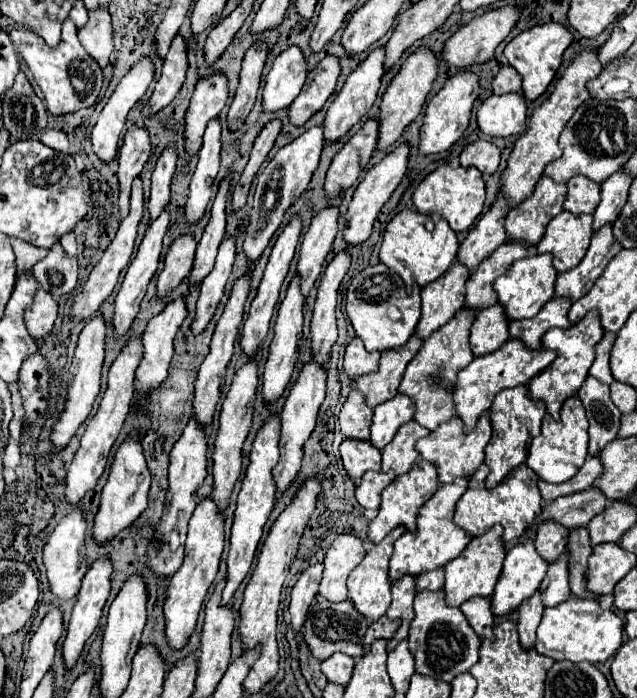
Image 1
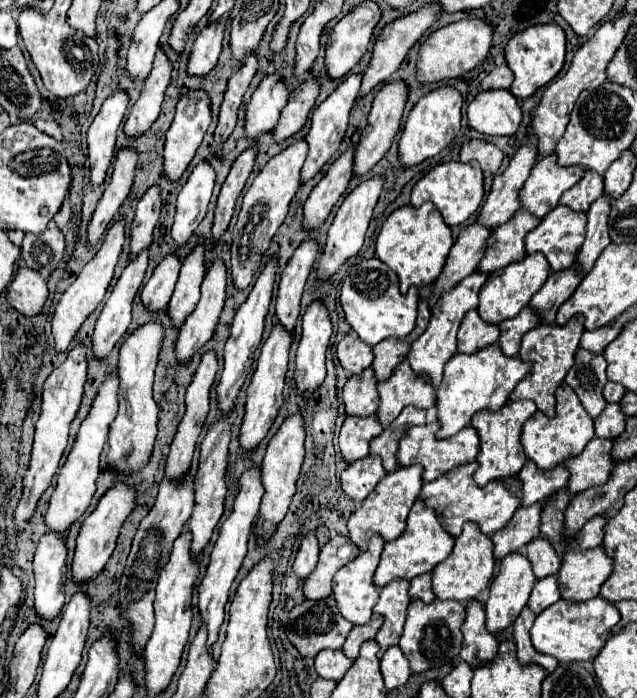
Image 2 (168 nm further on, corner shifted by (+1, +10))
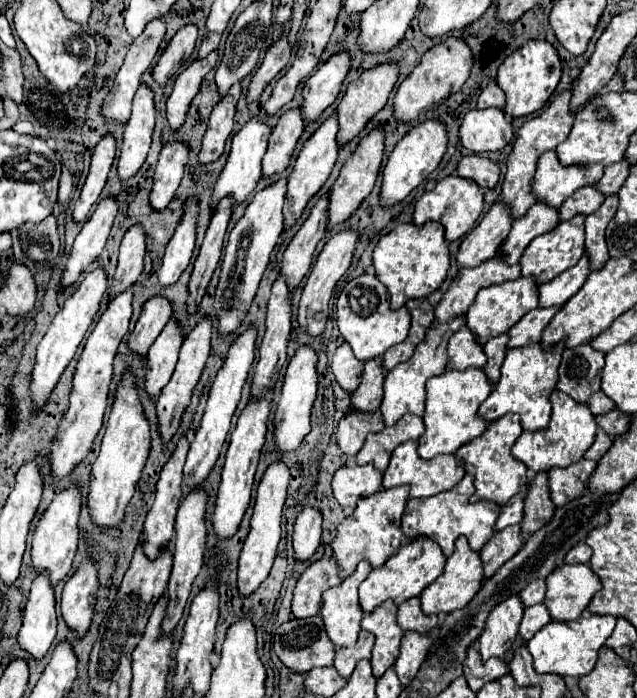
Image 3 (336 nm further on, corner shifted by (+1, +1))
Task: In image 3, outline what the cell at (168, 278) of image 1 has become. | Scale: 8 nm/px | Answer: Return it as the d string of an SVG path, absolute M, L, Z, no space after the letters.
M162 296L150 298L144 304L144 310L142 310L138 322L136 322L134 332L126 340L128 350L144 358L148 354L148 348L152 346L152 342L164 330L164 326L170 320L170 316L172 316L172 308L170 308L168 300L164 300Z

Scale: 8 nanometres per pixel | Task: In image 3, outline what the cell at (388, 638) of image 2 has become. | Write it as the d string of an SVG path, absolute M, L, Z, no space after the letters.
M384 602L374 612L366 614L362 620L362 628L376 636L376 644L370 658L374 678L380 678L388 668L392 668L392 664L398 658L404 634L402 630L398 630L398 624L394 622L396 610L398 608L392 602Z

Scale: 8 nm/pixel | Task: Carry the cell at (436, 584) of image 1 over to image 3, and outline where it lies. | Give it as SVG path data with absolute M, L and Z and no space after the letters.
M412 598L410 602L404 602L398 606L398 626L404 632L418 632L418 634L428 634L438 626L438 616L426 616L420 608L418 598Z

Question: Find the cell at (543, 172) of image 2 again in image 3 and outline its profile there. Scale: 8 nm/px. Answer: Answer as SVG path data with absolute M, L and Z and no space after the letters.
M548 150L538 158L538 168L534 176L534 194L540 202L560 208L570 194L582 186L596 186L604 174L602 164L588 166L562 166L556 152Z

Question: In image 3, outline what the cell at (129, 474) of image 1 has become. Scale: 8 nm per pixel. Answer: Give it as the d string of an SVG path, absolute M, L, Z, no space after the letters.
M86 558L74 572L74 576L70 576L70 580L66 582L60 602L64 622L78 638L84 638L90 628L96 604L96 590L98 590L96 564L92 558Z

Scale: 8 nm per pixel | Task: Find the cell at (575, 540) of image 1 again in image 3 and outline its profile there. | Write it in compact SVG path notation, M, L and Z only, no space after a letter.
M540 472L534 474L526 494L524 494L524 520L520 522L522 536L534 534L534 530L542 528L554 516L554 504L548 492L548 474Z

